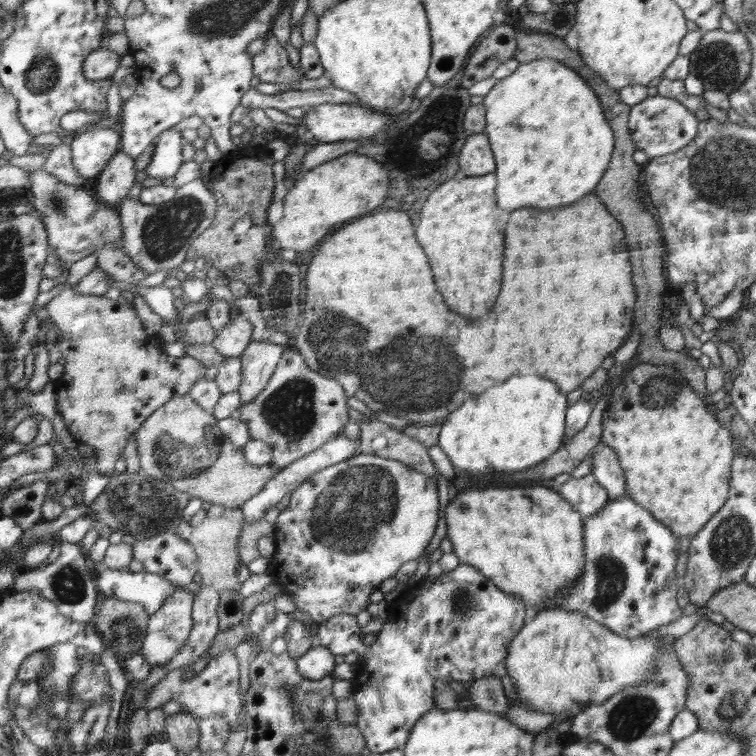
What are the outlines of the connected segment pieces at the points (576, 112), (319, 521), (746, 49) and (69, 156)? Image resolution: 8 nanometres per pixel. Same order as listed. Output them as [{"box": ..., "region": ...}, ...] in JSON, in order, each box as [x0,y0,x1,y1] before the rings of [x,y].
[{"box":[482,58,614,212],"region":[[[547,58],[519,63],[509,77],[496,81],[482,104],[485,106],[485,132],[490,137],[491,151],[496,152],[493,174],[498,180],[496,198],[500,208],[510,212],[526,206],[550,210],[572,204],[584,194],[592,194],[610,162],[614,136],[602,114],[600,99],[575,69]]]},{"box":[269,452,440,623],"region":[[[362,452],[347,458],[338,464],[329,466],[316,474],[313,474],[308,480],[305,480],[294,493],[291,494],[290,504],[282,509],[275,524],[275,536],[277,537],[276,552],[273,558],[270,558],[269,572],[273,578],[273,582],[279,584],[282,593],[288,594],[296,603],[297,609],[306,612],[313,622],[321,623],[328,619],[339,615],[349,614],[354,616],[360,614],[366,604],[368,604],[368,596],[372,592],[378,590],[378,586],[386,580],[392,578],[394,572],[408,560],[416,560],[424,548],[428,546],[428,542],[434,536],[436,530],[436,522],[438,522],[438,510],[440,510],[440,502],[438,502],[438,492],[436,492],[436,484],[434,479],[427,473],[420,472],[412,466],[405,465],[402,461],[381,457],[375,454],[364,454]]]},{"box":[689,29,754,95],"region":[[[716,29],[705,32],[696,50],[689,54],[689,73],[702,82],[705,91],[721,90],[729,95],[747,81],[754,55],[753,49],[745,34],[739,30],[726,32]]]},{"box":[45,142,87,185],"region":[[[64,142],[49,151],[45,169],[69,185],[85,185],[87,178],[79,173],[73,159],[73,146]]]}]

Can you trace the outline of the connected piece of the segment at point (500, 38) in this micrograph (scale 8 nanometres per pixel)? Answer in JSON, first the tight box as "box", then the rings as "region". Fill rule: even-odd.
{"box":[461,25,516,88],"region":[[[500,25],[492,29],[480,44],[473,49],[467,66],[464,67],[461,85],[470,88],[475,82],[493,75],[494,70],[516,52],[515,29],[511,25]]]}

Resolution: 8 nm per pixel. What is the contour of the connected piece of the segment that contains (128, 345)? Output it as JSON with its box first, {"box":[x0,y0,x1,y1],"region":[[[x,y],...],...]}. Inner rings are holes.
{"box":[46,285,207,476],"region":[[[75,285],[70,287],[70,289],[64,289],[60,295],[55,297],[46,307],[50,314],[50,318],[56,322],[58,329],[60,330],[59,332],[61,333],[61,337],[59,339],[59,347],[63,358],[65,358],[67,361],[64,365],[65,373],[58,380],[60,385],[60,414],[67,425],[67,428],[78,442],[92,444],[92,446],[95,446],[97,449],[99,449],[99,461],[95,466],[97,471],[101,472],[101,474],[109,474],[109,476],[113,476],[118,463],[123,460],[124,450],[128,448],[128,440],[130,440],[131,436],[136,434],[136,432],[142,428],[143,424],[146,423],[147,420],[150,419],[160,407],[163,407],[166,403],[170,402],[170,400],[176,397],[186,395],[187,392],[190,391],[194,386],[194,384],[198,382],[198,380],[204,378],[204,373],[206,372],[207,366],[204,366],[203,362],[196,360],[195,357],[185,355],[178,359],[168,356],[168,354],[164,352],[163,343],[160,340],[158,341],[158,346],[154,344],[154,346],[150,348],[150,336],[146,334],[146,326],[144,326],[142,318],[138,316],[138,312],[136,312],[136,309],[133,308],[132,304],[120,304],[120,302],[117,302],[116,300],[110,300],[110,298],[106,298],[105,295],[84,295],[84,293],[80,293],[78,286]]]}

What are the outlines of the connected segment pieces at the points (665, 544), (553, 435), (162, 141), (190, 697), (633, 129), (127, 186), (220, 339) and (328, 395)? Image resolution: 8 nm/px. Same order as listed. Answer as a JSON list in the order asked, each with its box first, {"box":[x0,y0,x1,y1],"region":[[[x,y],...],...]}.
[{"box":[547,497,680,638],"region":[[[630,497],[614,499],[596,515],[588,519],[588,568],[584,568],[582,578],[562,599],[555,604],[548,603],[547,608],[553,605],[567,611],[583,612],[592,620],[607,625],[612,632],[620,636],[636,638],[654,628],[667,625],[680,618],[680,606],[677,603],[678,583],[674,580],[676,570],[676,538],[674,533],[656,520],[641,504],[634,502]]]},{"box":[437,376,566,472],"region":[[[512,376],[512,380],[504,380],[492,388],[492,392],[484,392],[484,396],[476,396],[464,408],[456,410],[452,420],[441,424],[437,444],[448,456],[453,466],[472,472],[508,472],[508,470],[524,470],[552,456],[564,443],[564,412],[566,412],[566,396],[558,392],[558,386],[540,376]]]},{"box":[147,129,182,180],"region":[[[169,129],[159,136],[157,151],[147,168],[148,176],[166,180],[176,174],[182,164],[182,136],[180,131]]]},{"box":[144,649,244,731],"region":[[[226,649],[211,659],[204,671],[191,679],[185,680],[177,669],[168,672],[166,677],[155,686],[154,695],[150,697],[144,710],[150,712],[162,708],[168,702],[178,702],[198,720],[216,715],[226,717],[230,730],[234,731],[234,727],[240,723],[240,717],[242,717],[240,711],[244,710],[244,701],[240,698],[239,687],[238,658],[234,649]]]},{"box":[628,95,700,158],"region":[[[648,95],[642,102],[631,107],[628,128],[638,150],[643,150],[651,158],[674,154],[696,140],[700,122],[684,108],[679,100],[668,96]]]},{"box":[97,150,138,208],"region":[[[123,150],[111,160],[111,163],[98,177],[97,195],[102,202],[112,208],[121,208],[124,199],[132,192],[136,184],[138,169],[137,158]]]},{"box":[211,314,252,358],"region":[[[240,314],[216,333],[211,346],[224,358],[236,358],[244,353],[251,338],[252,324]]]},{"box":[236,347,352,466],"region":[[[293,347],[285,351],[278,362],[277,368],[272,373],[271,379],[266,383],[265,389],[260,391],[257,397],[250,402],[240,405],[236,412],[236,418],[246,423],[252,440],[267,442],[272,451],[271,463],[278,466],[288,466],[303,456],[310,455],[318,450],[324,443],[330,442],[335,436],[344,435],[344,428],[352,424],[352,395],[348,394],[344,384],[332,377],[320,376],[320,373],[312,370],[307,364],[307,358],[298,353]]]}]

